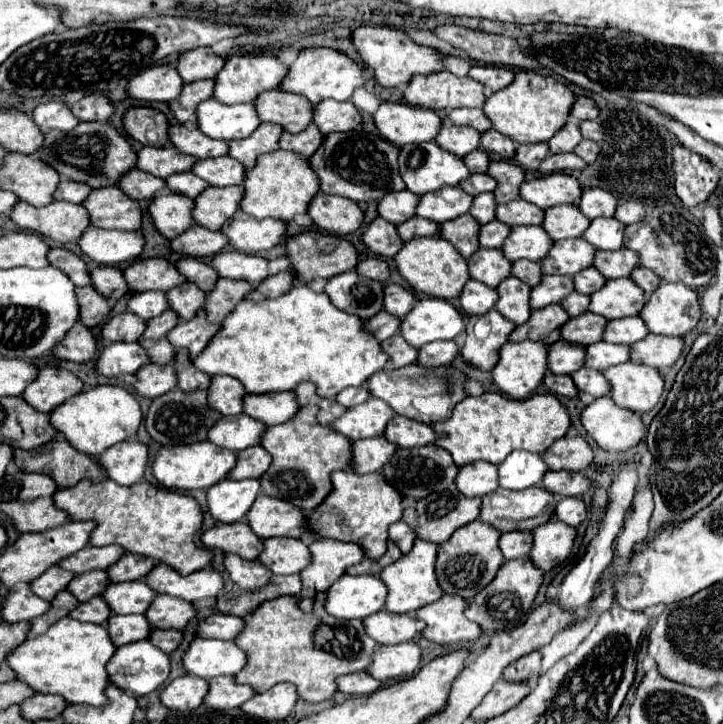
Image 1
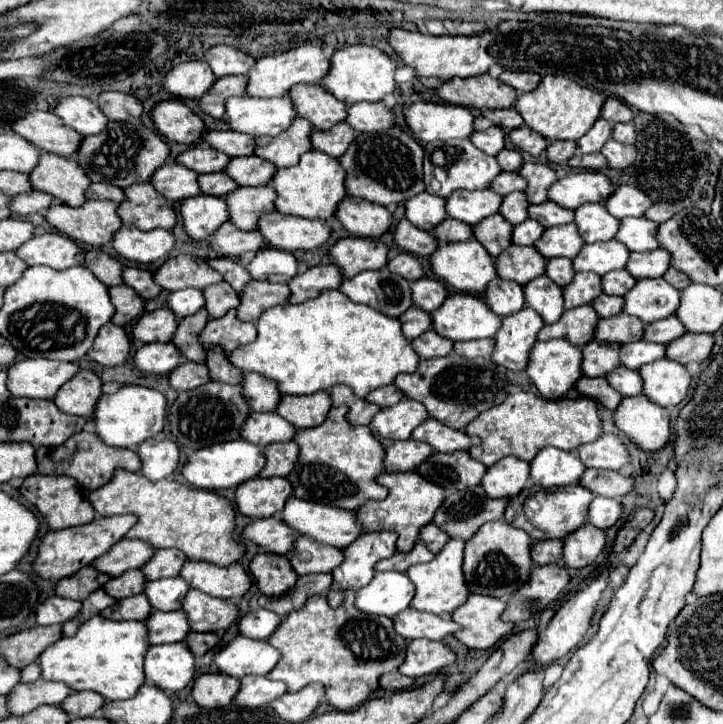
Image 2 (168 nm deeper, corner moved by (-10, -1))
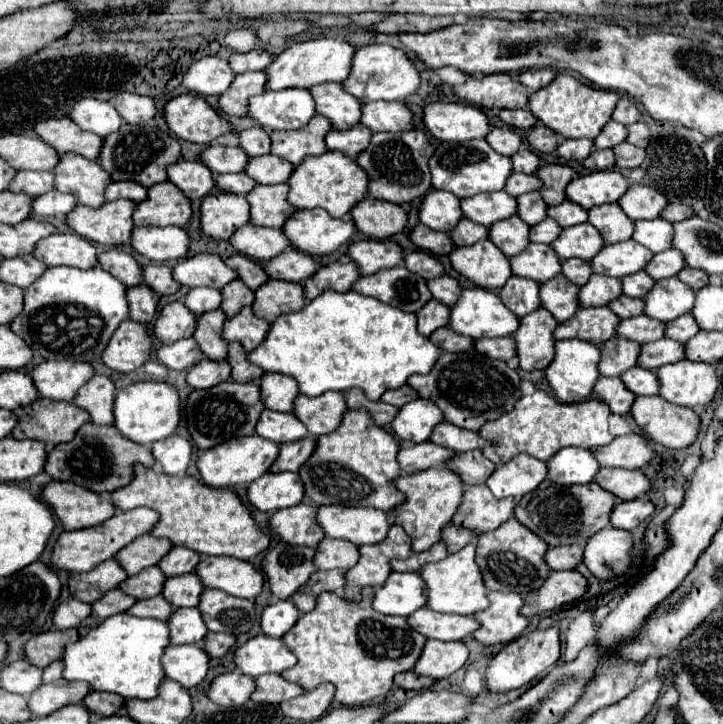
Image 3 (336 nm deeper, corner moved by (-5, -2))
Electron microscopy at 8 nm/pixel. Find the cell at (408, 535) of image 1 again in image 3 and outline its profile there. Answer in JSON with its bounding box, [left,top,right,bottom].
[443,525,477,553]

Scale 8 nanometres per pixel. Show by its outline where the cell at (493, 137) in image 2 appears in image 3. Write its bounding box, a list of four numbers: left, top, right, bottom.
[487,127,523,157]

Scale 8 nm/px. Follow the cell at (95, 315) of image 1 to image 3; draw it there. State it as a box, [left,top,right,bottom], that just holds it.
[127,283,159,323]

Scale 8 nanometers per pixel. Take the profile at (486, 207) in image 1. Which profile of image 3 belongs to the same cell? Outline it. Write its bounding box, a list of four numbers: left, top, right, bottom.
[517,191,549,227]

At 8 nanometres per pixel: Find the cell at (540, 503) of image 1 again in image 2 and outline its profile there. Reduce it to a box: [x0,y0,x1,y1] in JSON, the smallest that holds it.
[504,484,594,540]

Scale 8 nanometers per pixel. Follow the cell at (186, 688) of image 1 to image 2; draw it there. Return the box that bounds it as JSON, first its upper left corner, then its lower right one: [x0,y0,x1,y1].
[192,672,240,708]

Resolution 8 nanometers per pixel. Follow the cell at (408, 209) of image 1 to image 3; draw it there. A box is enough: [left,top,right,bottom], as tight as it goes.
[419,191,461,231]

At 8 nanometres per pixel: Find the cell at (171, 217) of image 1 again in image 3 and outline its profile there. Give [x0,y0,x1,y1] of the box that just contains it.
[201,193,249,239]

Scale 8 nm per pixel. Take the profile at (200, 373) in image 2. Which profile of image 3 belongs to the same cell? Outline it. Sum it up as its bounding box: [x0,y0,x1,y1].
[187,357,229,389]

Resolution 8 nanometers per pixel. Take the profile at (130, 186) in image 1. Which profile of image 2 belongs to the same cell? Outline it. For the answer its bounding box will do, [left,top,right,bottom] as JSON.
[150,164,200,202]

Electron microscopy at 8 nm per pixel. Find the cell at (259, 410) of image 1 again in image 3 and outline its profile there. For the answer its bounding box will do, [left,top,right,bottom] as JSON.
[293,391,345,437]

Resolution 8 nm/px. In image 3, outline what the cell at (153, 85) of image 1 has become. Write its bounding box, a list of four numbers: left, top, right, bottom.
[183,55,233,95]

